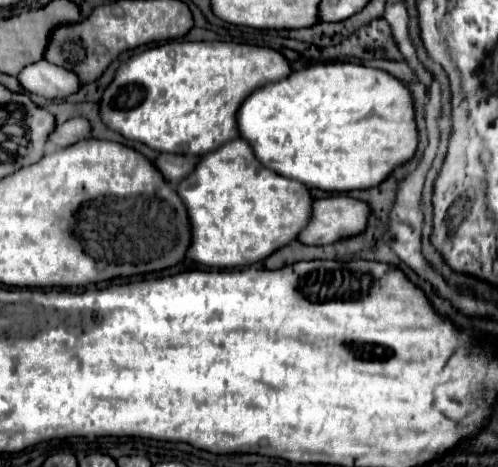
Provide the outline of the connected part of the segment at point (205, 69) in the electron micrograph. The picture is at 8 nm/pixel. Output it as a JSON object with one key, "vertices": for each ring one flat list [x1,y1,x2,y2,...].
{"vertices":[[166,42,138,56,132,56,126,64,120,66,116,78,104,90,100,112,102,120,112,130,118,130,130,140,144,142,150,148,162,152,202,156,210,150,218,150,230,140,240,138,236,112,246,96,270,82,284,80,286,76,290,76,290,72,292,68,288,60,280,52,264,46,234,42]]}

